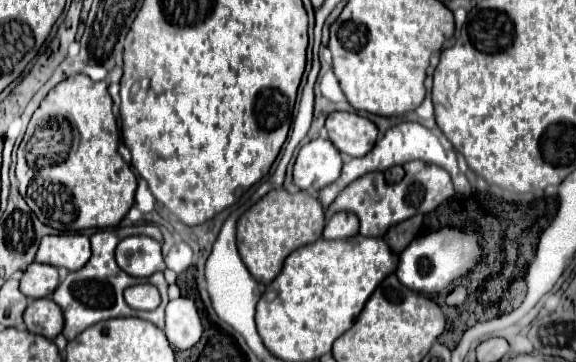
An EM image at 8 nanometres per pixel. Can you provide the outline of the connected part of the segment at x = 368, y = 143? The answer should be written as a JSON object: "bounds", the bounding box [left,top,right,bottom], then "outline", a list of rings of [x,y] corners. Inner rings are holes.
{"bounds":[325,112,377,156],"outline":[[[355,112],[329,114],[325,128],[335,148],[347,156],[365,156],[377,140],[377,126]]]}

